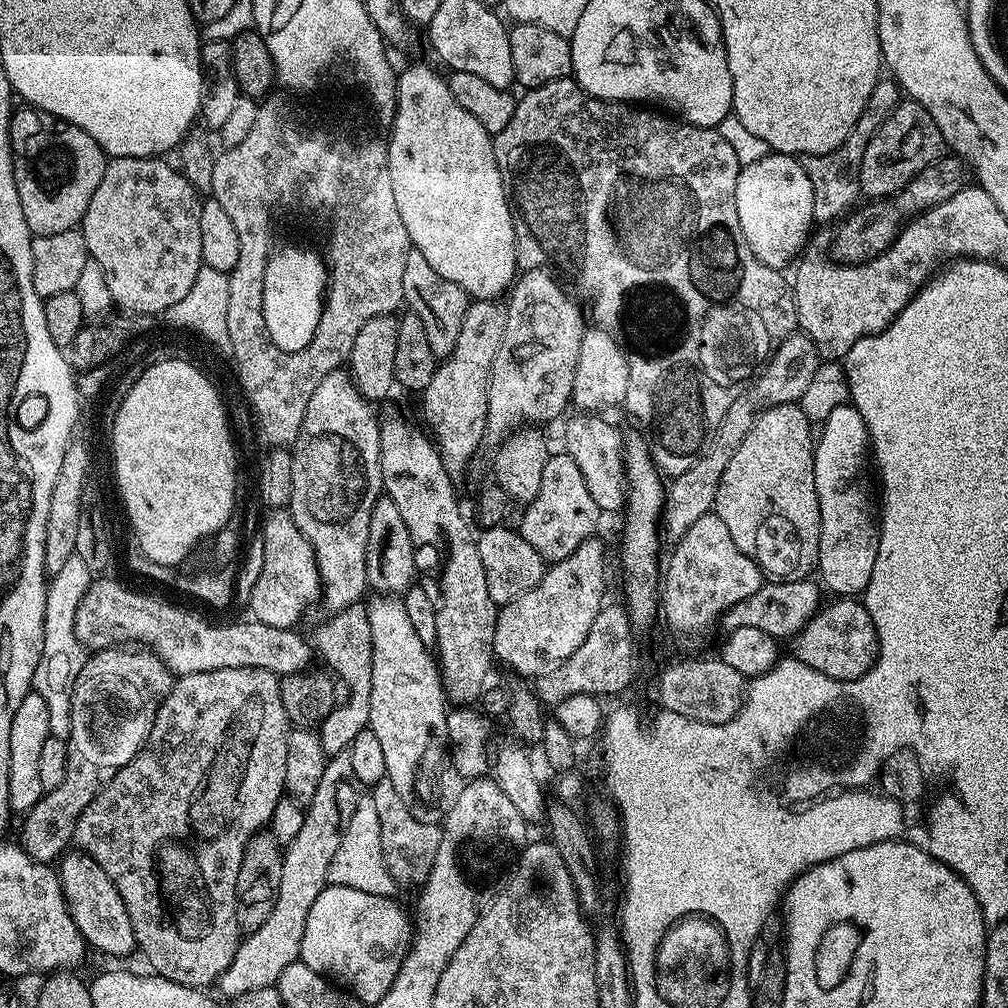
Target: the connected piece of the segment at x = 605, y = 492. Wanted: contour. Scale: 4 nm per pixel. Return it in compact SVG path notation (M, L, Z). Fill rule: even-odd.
M576 414L567 417L568 425L564 428L563 451L567 452L570 458L578 465L578 470L582 470L582 478L586 481L586 490L590 490L590 495L594 497L594 502L598 502L601 513L619 513L626 502L626 481L624 478L624 445L625 437L620 437L620 432L608 420L603 420L600 414Z

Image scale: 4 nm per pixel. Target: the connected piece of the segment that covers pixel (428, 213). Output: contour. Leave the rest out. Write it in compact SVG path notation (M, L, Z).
M412 64L404 73L402 71L399 73L396 82L396 107L392 122L392 137L387 137L386 140L388 169L390 170L390 182L394 182L394 202L398 202L398 211L402 216L403 225L406 226L411 247L420 252L422 258L426 258L426 262L430 262L430 266L434 266L434 270L438 270L438 274L442 274L442 278L450 278L450 282L462 286L462 290L467 292L469 297L491 301L503 297L511 289L518 276L518 235L516 236L518 224L514 219L514 209L508 199L508 194L504 190L498 162L494 158L493 133L486 131L482 122L478 122L478 118L474 118L474 114L470 114L465 108L458 106L454 94L450 94L447 79L443 75L440 77L434 69L427 68L424 64Z

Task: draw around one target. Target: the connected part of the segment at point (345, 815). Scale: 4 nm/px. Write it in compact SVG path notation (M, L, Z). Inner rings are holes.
M345 751L331 757L322 770L322 778L318 782L318 790L314 790L314 798L306 806L305 812L308 813L305 814L296 837L283 849L282 882L278 886L274 910L270 910L266 922L262 922L241 939L236 956L220 975L218 987L221 997L235 998L250 990L273 987L282 970L286 970L288 964L299 961L306 918L310 914L310 906L314 906L314 898L318 898L318 894L326 886L328 867L340 845L344 826L352 823L354 806L358 799L356 790L358 783L349 753Z

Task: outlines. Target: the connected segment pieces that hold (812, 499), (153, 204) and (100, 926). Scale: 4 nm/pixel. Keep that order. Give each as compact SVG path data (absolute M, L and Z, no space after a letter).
M799 403L774 406L760 413L752 421L750 434L746 434L746 438L742 438L742 446L738 446L738 450L734 450L734 458L730 458L726 470L722 470L722 478L718 482L716 490L714 511L718 518L722 518L722 522L726 522L726 530L730 530L730 538L734 538L734 546L738 546L738 550L742 550L742 554L749 556L765 577L772 580L802 580L811 577L816 568L816 559L820 549L820 511L818 510L818 490L814 486L814 454L816 453L814 428L811 428L808 423L810 423L809 417L802 414Z
M147 156L146 158L111 157L102 174L102 182L98 182L98 190L94 190L94 198L90 198L90 206L86 206L86 214L82 221L82 231L86 238L86 246L91 260L98 262L102 274L106 278L106 286L110 286L113 305L121 304L125 313L149 312L151 314L167 313L186 296L190 286L194 286L194 278L198 278L202 267L202 226L200 225L201 193L184 177L179 167L167 164L167 159Z
M68 850L59 857L58 871L62 894L66 898L66 906L70 918L82 934L85 943L92 949L97 948L108 956L128 956L137 951L134 926L130 922L130 914L126 914L126 906L122 902L122 894L110 882L110 874L79 850Z

